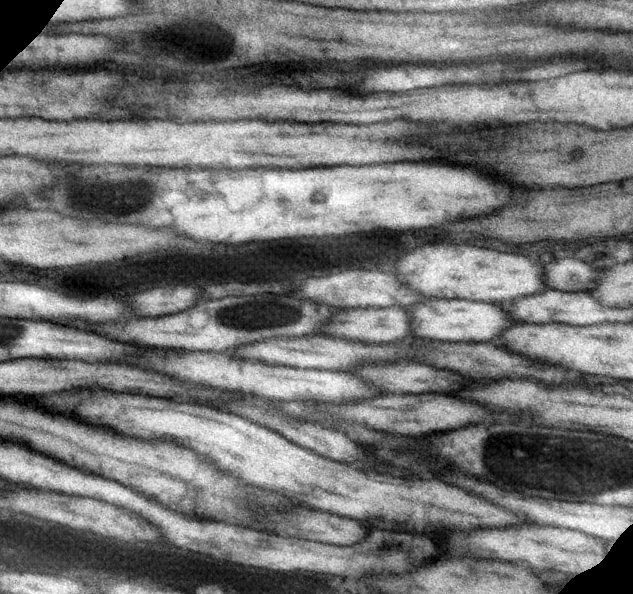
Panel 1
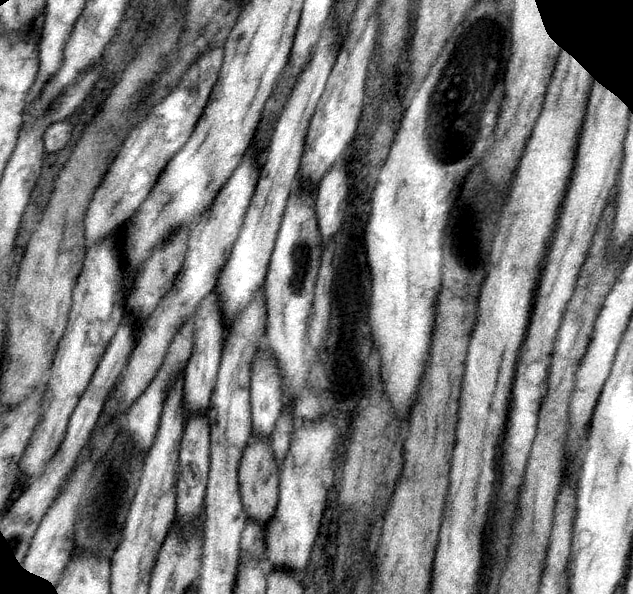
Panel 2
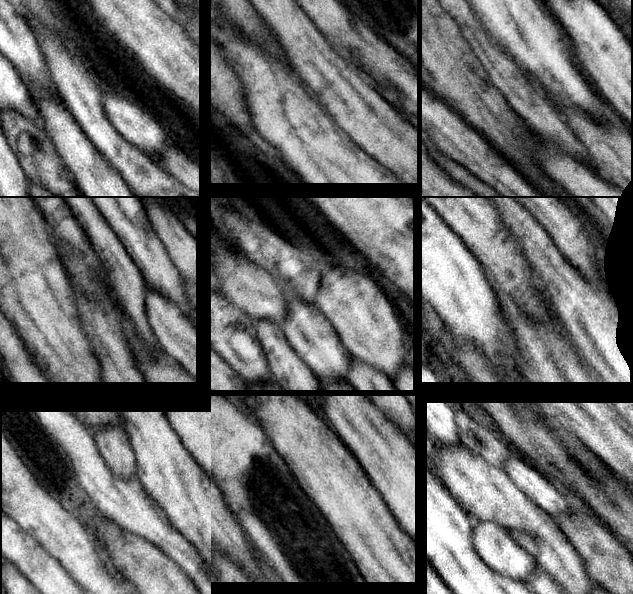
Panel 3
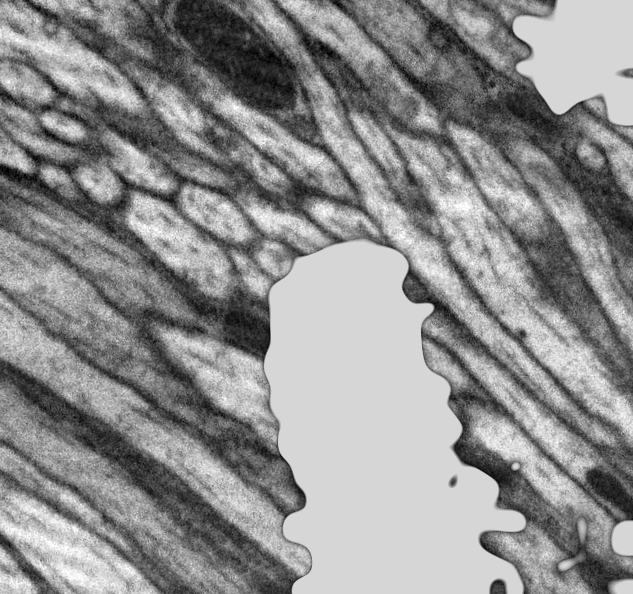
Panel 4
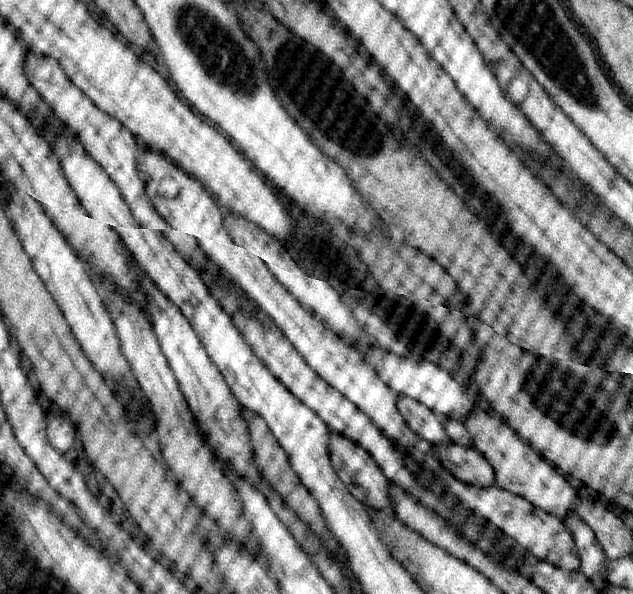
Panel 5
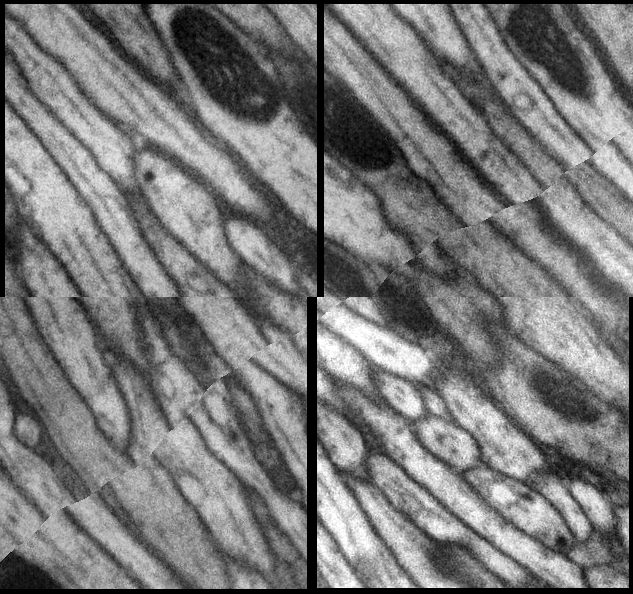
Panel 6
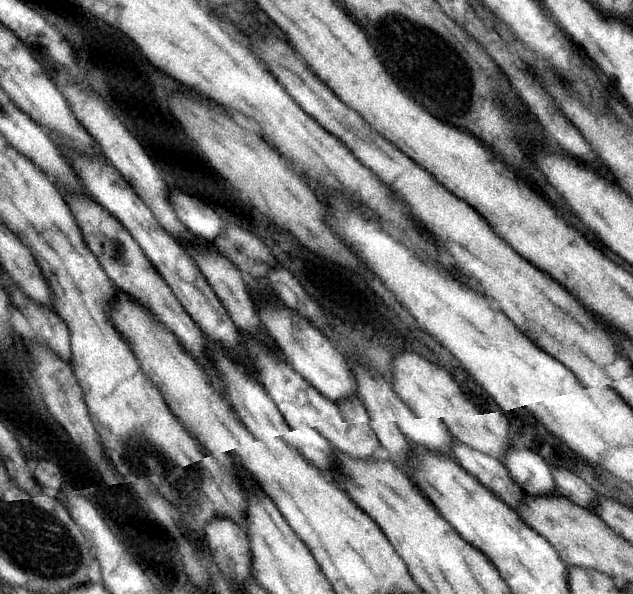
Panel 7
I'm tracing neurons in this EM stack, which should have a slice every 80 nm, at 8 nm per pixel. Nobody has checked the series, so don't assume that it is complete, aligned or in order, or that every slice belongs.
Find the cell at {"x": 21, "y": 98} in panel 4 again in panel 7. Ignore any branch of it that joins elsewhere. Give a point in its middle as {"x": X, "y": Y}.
{"x": 595, "y": 591}

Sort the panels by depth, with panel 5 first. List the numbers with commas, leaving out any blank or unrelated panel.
5, 6, 2, 4, 1, 3, 7

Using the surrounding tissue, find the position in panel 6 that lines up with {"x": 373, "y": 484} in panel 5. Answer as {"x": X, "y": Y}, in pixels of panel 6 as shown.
{"x": 366, "y": 468}

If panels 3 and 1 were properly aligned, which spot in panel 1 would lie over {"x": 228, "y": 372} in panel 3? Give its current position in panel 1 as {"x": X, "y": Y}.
{"x": 395, "y": 400}

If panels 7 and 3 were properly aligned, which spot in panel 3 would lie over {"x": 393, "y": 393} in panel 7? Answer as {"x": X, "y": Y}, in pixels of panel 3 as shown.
{"x": 306, "y": 296}

